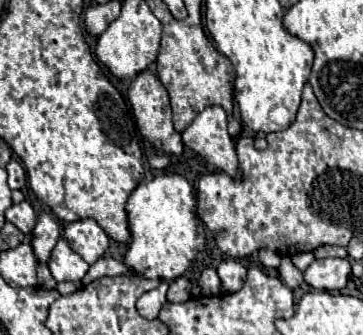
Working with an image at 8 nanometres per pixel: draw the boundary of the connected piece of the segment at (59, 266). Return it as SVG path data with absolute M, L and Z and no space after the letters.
M60 238L50 254L48 268L56 282L66 282L66 280L78 282L84 278L84 274L88 272L90 266L68 246L68 242L64 238Z

